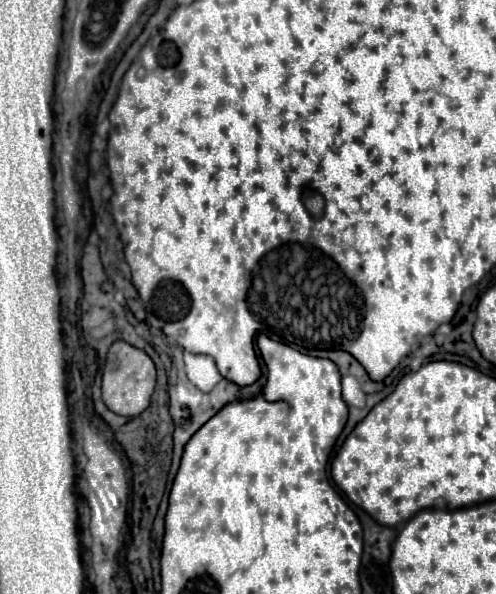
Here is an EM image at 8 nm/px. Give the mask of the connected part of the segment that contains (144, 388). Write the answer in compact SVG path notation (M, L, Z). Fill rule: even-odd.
M117 340L107 354L105 370L103 370L103 402L109 410L121 416L139 416L151 400L155 388L155 364L153 360L139 348Z

